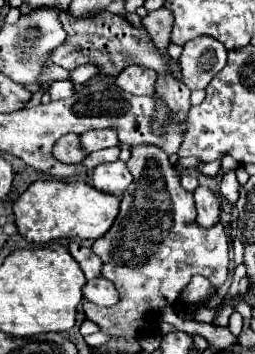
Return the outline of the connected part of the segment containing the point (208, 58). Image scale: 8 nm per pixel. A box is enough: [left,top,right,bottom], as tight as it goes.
[180,37,226,89]

